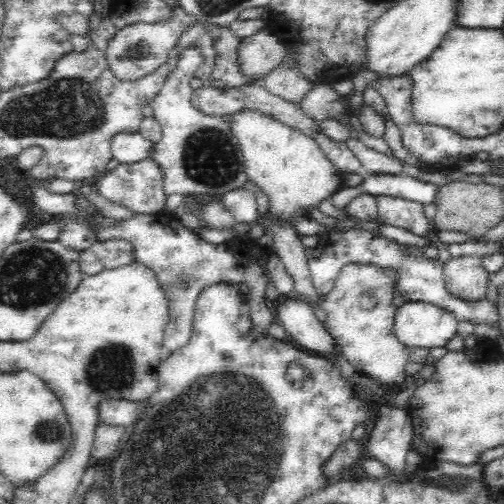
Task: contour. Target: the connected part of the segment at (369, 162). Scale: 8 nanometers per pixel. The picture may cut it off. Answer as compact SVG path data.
M349 139L345 141L348 149L354 153L354 156L360 161L360 166L356 174L365 178L368 174L399 174L402 164L398 158L387 156L382 152L377 152L365 146L358 139Z

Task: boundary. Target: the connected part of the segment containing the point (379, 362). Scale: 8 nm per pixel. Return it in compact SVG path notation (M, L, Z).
M350 263L343 266L334 288L322 296L319 304L327 314L325 329L335 338L355 371L368 375L381 385L399 384L403 387L406 374L413 368L409 362L409 348L394 332L397 307L392 304L392 298L396 283L394 269Z

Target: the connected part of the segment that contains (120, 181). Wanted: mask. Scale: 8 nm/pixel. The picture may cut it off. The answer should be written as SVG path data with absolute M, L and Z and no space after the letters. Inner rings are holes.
M150 157L135 163L120 163L116 168L104 173L91 183L93 189L118 205L130 209L138 215L164 212L166 193L164 193L164 177L156 162Z

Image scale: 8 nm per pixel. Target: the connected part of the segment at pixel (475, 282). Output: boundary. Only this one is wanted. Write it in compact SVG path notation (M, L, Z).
M480 255L450 257L443 263L443 277L451 295L468 302L485 297L489 272L482 267Z

